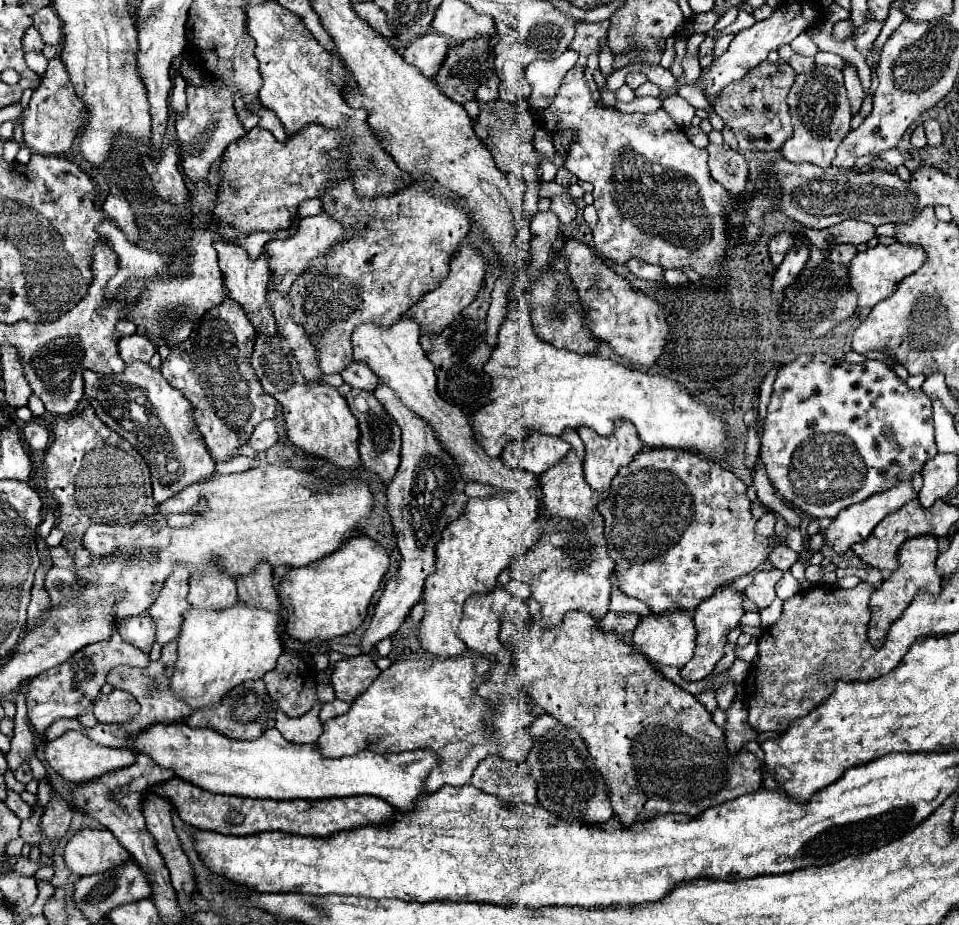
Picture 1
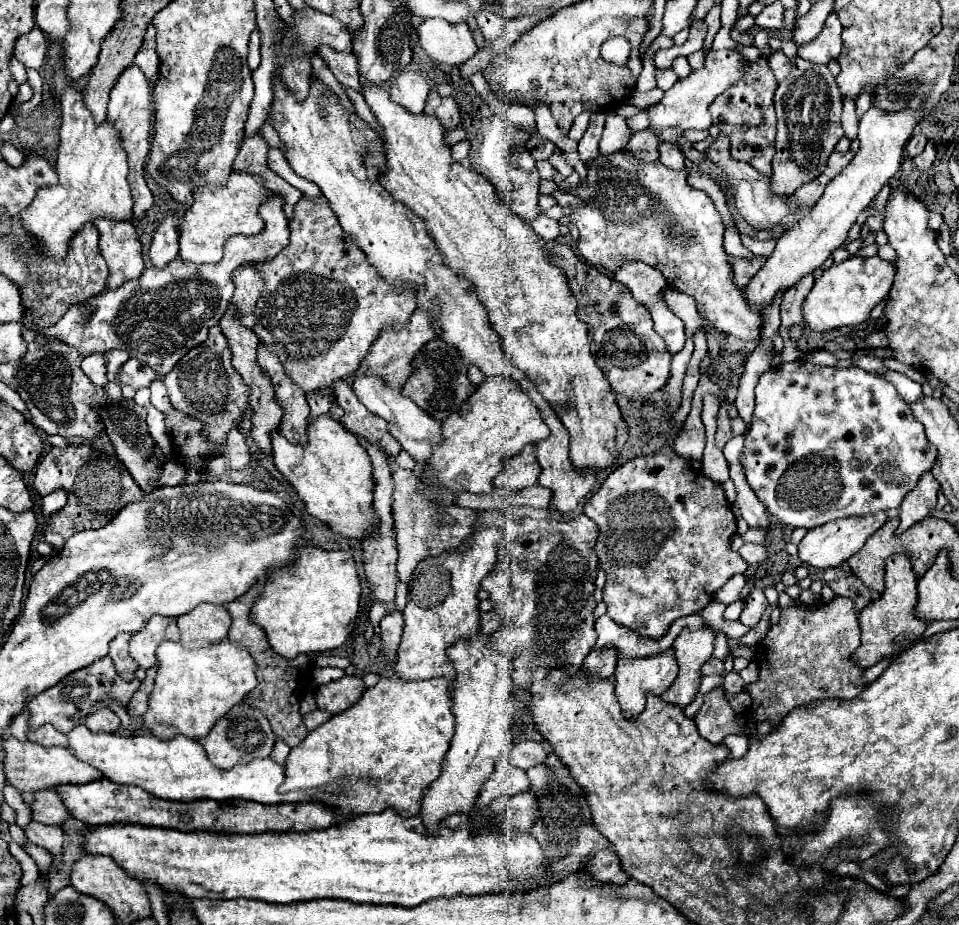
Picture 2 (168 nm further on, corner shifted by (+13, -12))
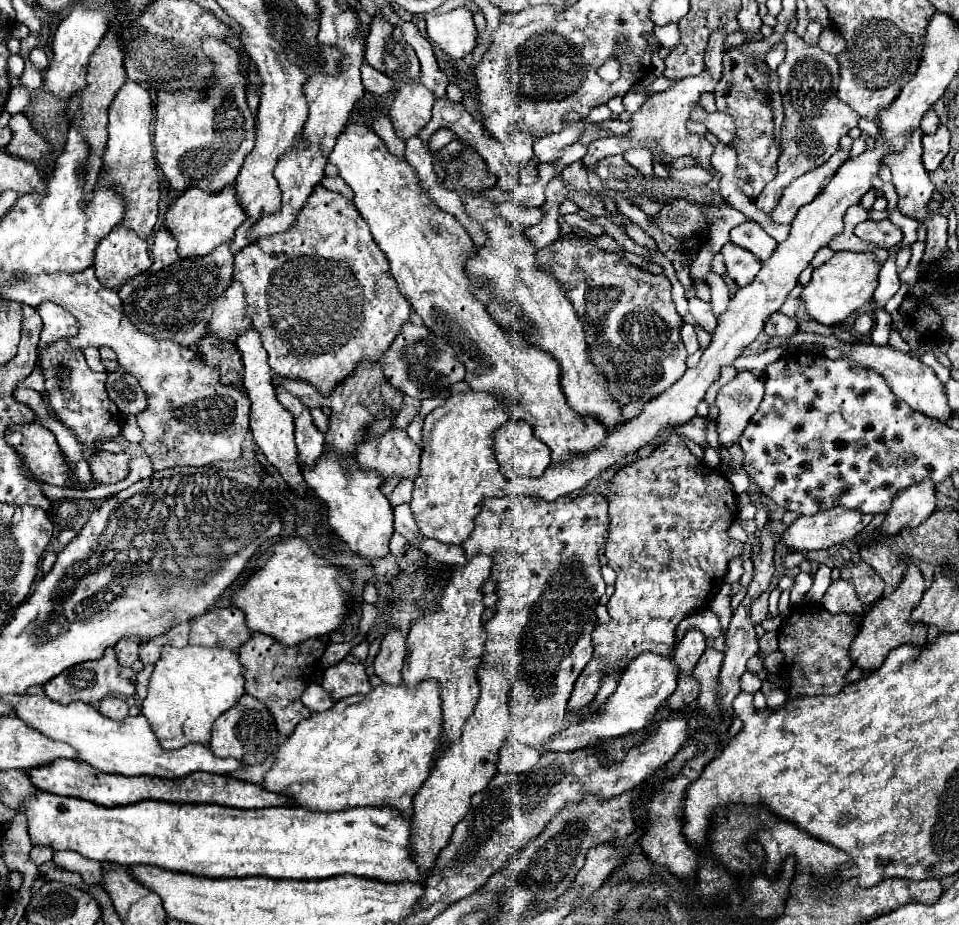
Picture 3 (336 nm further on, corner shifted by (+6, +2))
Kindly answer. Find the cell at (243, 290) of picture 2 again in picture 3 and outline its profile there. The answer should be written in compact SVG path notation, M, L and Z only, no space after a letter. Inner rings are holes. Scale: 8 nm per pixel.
M233 278L223 298L215 300L215 312L209 320L209 332L215 332L221 340L235 342L235 338L247 326L251 326L251 322L247 318L245 290L243 284L237 278Z

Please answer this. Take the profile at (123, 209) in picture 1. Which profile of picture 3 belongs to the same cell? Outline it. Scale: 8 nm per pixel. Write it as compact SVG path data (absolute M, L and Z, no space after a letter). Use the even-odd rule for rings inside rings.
M117 226L97 244L93 266L101 284L119 288L127 278L149 270L151 258L147 240L139 238L127 226Z

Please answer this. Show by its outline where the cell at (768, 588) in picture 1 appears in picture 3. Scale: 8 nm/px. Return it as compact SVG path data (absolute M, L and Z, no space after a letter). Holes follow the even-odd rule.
M771 588L765 590L765 592L751 604L751 622L753 622L753 624L761 624L761 622L765 620L765 616L767 616L767 600L769 600L769 592L771 592Z

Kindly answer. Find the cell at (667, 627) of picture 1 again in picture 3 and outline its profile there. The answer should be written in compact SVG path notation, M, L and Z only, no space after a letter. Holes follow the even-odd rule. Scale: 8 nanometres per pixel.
M655 652L639 654L635 660L631 660L627 664L627 668L621 674L621 680L617 684L617 690L607 698L607 702L603 704L599 714L555 734L555 738L551 738L551 742L549 742L549 750L553 750L553 752L579 750L579 748L595 744L597 740L609 740L609 738L617 738L617 736L647 728L649 722L653 720L651 716L655 716L657 708L661 704L665 704L665 700L675 690L677 672L679 672L679 668L671 656L661 656Z

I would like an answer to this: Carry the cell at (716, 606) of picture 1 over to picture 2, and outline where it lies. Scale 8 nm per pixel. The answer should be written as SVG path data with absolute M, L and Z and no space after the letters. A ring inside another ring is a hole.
M704 626L700 630L690 632L684 628L676 638L676 652L674 658L680 666L680 672L674 680L674 684L662 694L662 700L680 708L686 708L694 702L698 690L700 690L700 678L702 678L702 664L712 656L712 644L714 644L714 630L710 626Z

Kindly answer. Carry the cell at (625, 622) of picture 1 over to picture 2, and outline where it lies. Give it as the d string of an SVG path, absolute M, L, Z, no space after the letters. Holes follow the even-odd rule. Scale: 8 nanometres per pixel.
M594 648L582 664L582 674L588 678L610 678L616 670L616 662L618 656L614 648L606 648L606 650Z

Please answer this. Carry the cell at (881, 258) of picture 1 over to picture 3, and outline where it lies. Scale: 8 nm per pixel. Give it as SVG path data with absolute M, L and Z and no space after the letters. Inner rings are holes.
M835 252L831 260L813 270L809 284L801 292L807 312L819 324L843 324L851 312L857 312L867 302L871 302L877 288L879 270L881 264L873 252Z

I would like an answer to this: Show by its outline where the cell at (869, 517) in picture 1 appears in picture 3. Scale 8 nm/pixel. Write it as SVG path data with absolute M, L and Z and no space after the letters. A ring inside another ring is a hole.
M835 506L813 516L799 516L785 530L783 540L795 550L825 550L853 540L871 520L873 514Z

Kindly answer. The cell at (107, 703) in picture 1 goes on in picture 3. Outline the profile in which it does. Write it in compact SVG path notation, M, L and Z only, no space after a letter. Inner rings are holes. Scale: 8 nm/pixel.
M107 696L99 702L99 712L107 718L113 718L113 720L123 720L127 718L129 714L129 706L123 698L115 698L115 696Z

